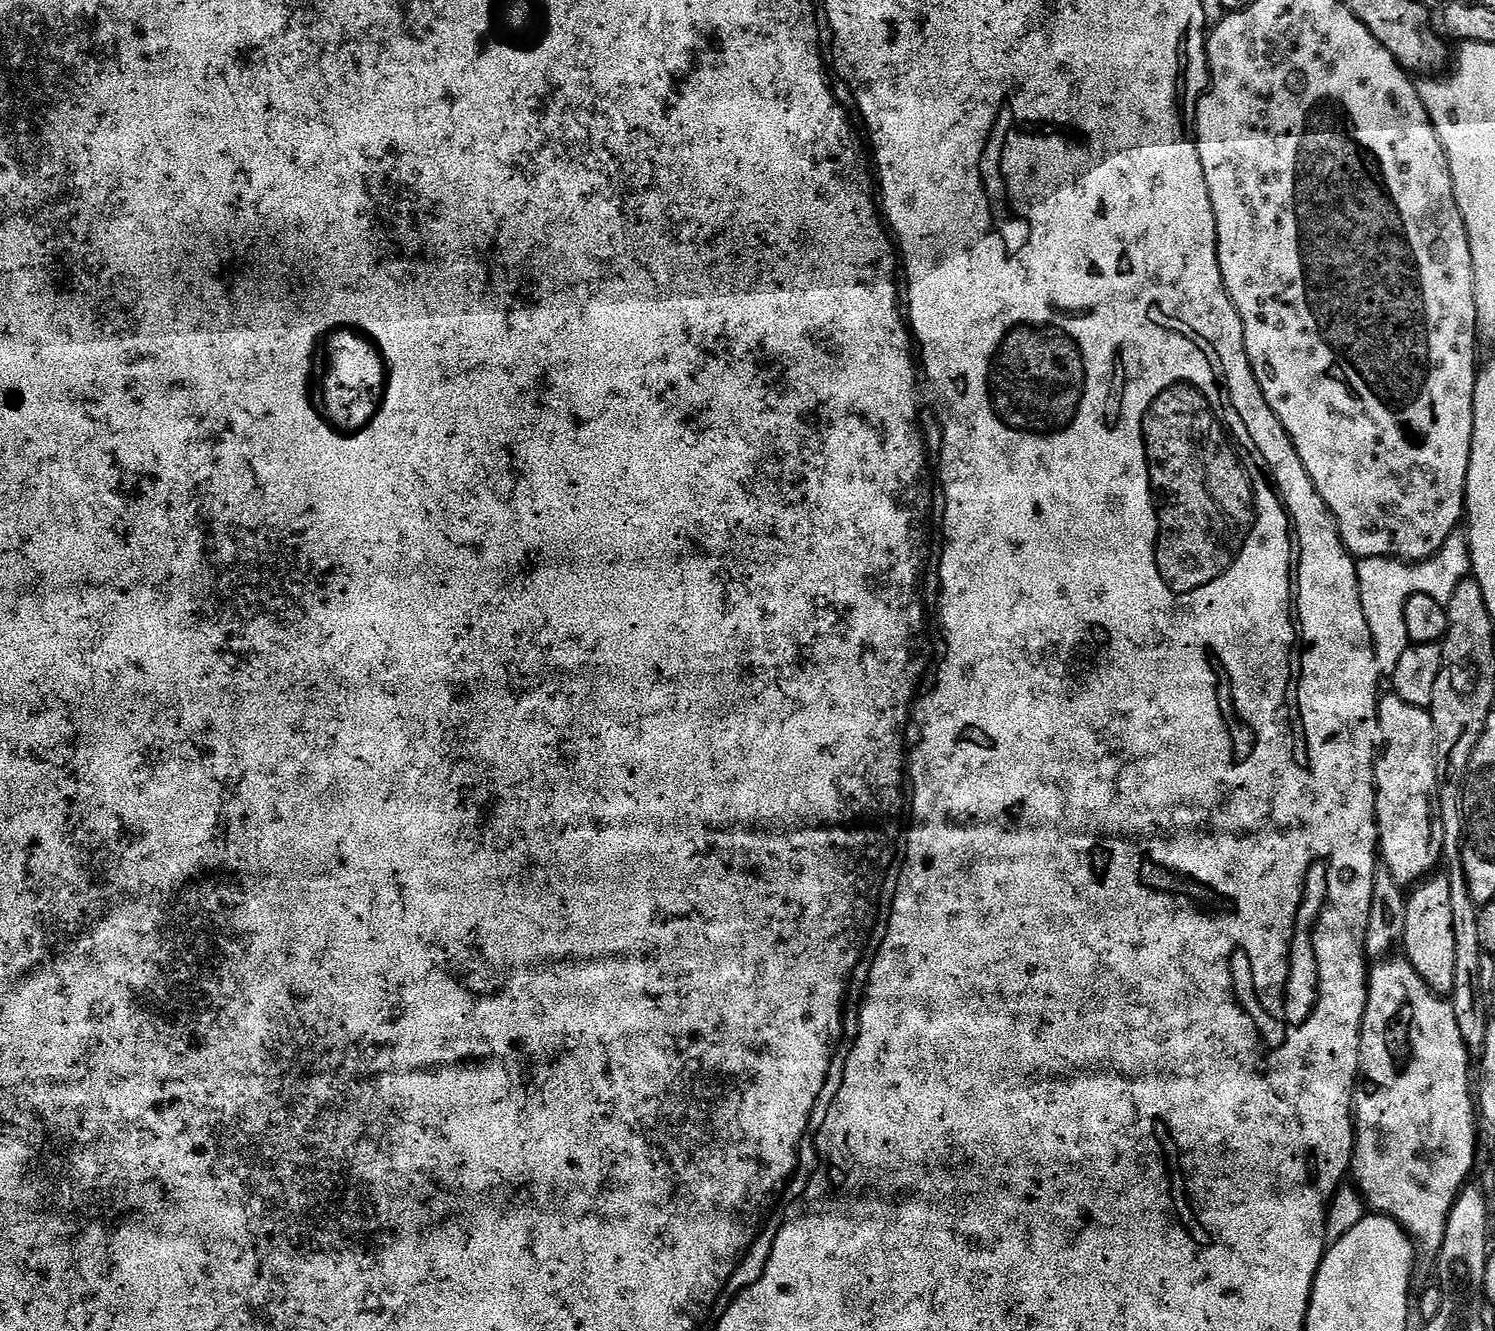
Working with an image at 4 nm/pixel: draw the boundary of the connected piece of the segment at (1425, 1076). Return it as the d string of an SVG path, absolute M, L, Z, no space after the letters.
M1385 959L1371 969L1368 977L1368 1001L1366 1002L1366 1014L1360 1031L1360 1075L1358 1087L1354 1097L1354 1123L1356 1125L1356 1145L1352 1151L1351 1179L1364 1197L1367 1207L1373 1213L1389 1216L1403 1227L1409 1236L1421 1249L1424 1248L1432 1254L1439 1253L1444 1235L1446 1234L1446 1222L1450 1210L1454 1206L1460 1189L1469 1183L1472 1167L1476 1164L1476 1120L1478 1124L1478 1104L1474 1099L1474 1064L1470 1059L1470 1053L1466 1042L1462 1038L1462 1030L1458 1026L1458 1018L1455 1017L1451 1003L1445 997L1438 996L1422 982L1422 978L1414 970L1414 966L1408 964L1407 959Z

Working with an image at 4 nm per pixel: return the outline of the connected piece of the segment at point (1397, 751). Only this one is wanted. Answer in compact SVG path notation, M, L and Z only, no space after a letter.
M1394 694L1385 695L1380 702L1380 738L1382 751L1376 762L1376 826L1380 830L1378 852L1383 867L1401 886L1415 886L1437 871L1444 855L1436 735L1431 711L1410 706L1410 702L1402 702L1402 698Z

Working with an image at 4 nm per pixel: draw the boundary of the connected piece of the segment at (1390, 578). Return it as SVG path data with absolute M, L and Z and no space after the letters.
M1457 530L1446 538L1442 550L1438 550L1428 560L1394 560L1391 556L1366 556L1357 563L1358 586L1362 598L1362 610L1366 614L1366 622L1372 635L1372 649L1381 673L1391 674L1394 666L1406 654L1410 643L1406 634L1406 602L1414 594L1430 594L1434 602L1448 605L1454 598L1454 590L1458 584L1469 579L1472 570L1472 555L1468 545L1468 537Z

